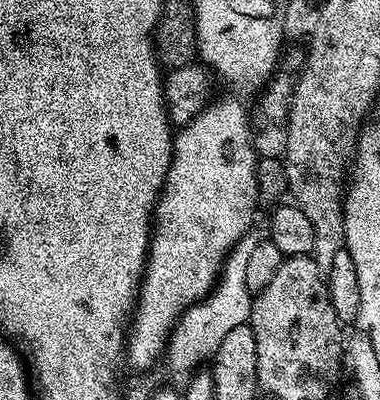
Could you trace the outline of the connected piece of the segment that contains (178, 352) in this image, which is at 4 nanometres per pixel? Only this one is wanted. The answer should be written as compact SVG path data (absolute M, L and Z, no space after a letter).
M248 232L241 238L233 249L223 259L216 286L203 300L190 306L175 323L165 352L169 366L173 373L188 377L195 369L214 355L225 335L232 328L241 327L250 321L251 308L254 302L252 295L246 287L246 267L252 253L259 241L258 235Z

